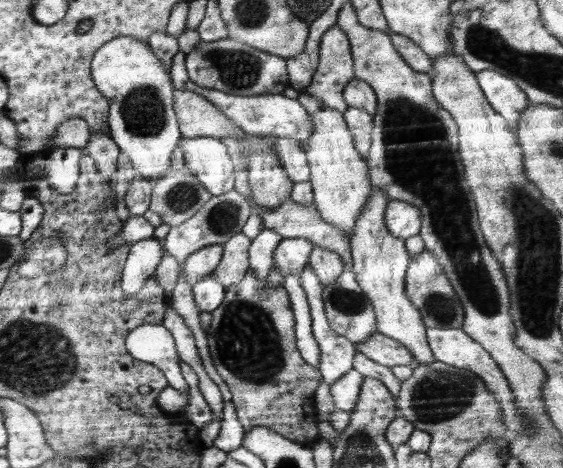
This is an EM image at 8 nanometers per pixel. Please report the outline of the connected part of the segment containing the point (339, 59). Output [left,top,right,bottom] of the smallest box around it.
[303,23,356,113]

